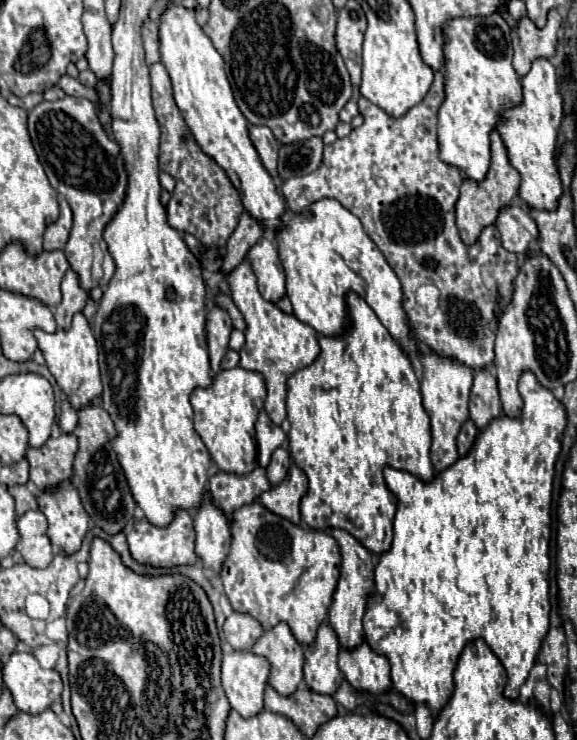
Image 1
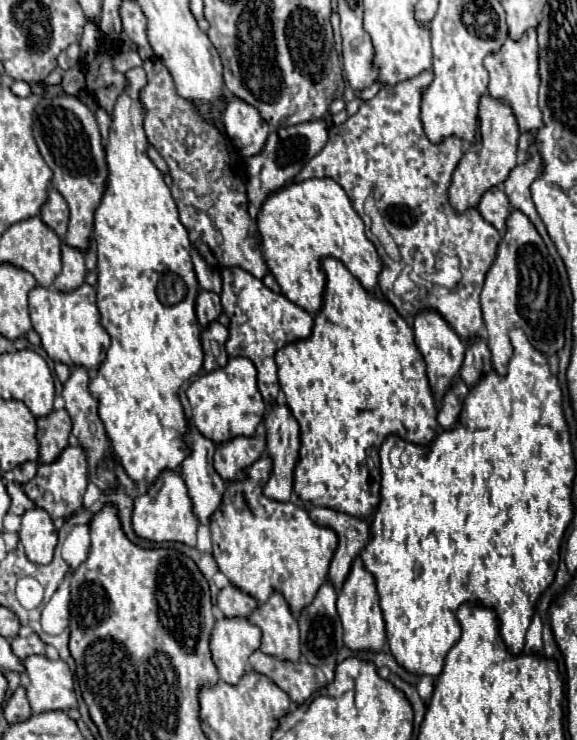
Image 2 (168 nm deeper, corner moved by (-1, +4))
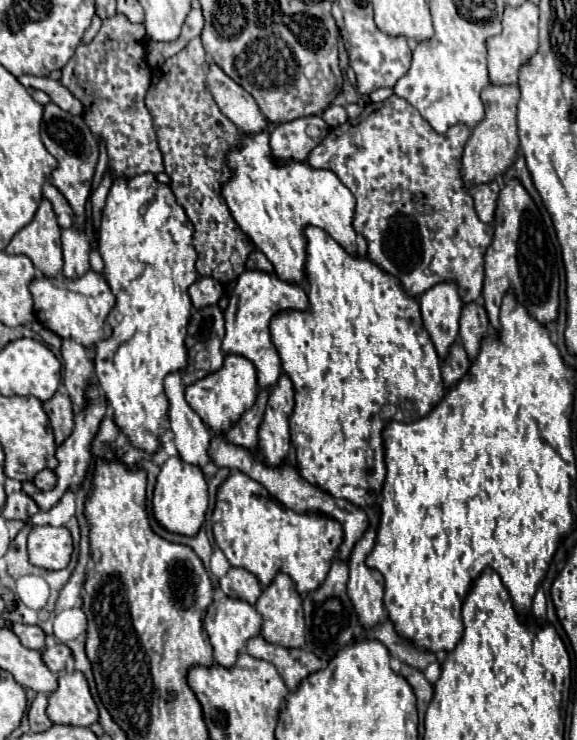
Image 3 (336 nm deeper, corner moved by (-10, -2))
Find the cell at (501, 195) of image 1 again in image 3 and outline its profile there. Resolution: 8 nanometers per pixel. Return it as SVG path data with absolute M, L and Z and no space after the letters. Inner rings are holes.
M488 84L482 90L482 102L486 106L486 116L472 130L472 136L464 148L462 156L462 180L464 186L488 184L494 176L504 176L508 168L514 166L518 158L518 126L516 126L516 104L520 100L520 90L516 86L494 86Z

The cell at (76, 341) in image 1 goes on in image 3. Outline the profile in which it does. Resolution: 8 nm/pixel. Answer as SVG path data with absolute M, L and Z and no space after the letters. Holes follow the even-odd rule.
M92 270L76 280L68 280L64 276L56 276L56 278L36 276L30 284L30 292L34 300L36 320L44 328L58 334L62 340L74 340L84 348L94 348L98 340L104 340L106 332L110 332L108 316L114 308L114 294L106 284L104 276Z

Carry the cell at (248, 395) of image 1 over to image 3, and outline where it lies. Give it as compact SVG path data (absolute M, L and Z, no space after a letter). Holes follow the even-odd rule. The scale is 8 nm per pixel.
M228 354L224 358L224 366L218 372L212 372L186 388L186 402L202 418L210 432L226 434L226 428L230 428L230 424L234 424L234 420L238 420L238 416L242 416L246 408L250 408L250 404L254 404L256 394L258 380L254 364L250 364L250 360L246 360L244 356Z

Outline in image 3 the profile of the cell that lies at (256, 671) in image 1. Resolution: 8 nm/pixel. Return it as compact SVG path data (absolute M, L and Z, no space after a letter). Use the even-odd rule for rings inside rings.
M224 598L222 602L214 602L206 614L206 632L208 632L210 644L214 648L214 660L218 664L222 664L224 668L232 668L236 664L238 654L242 652L246 642L256 638L260 634L260 630L262 630L262 618L254 610L254 606L250 606L248 602L242 602L242 600Z

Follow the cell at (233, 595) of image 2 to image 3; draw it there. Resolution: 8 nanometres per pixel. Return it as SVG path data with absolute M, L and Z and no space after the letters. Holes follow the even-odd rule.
M232 568L224 578L220 578L220 588L228 598L246 600L248 604L256 604L258 596L262 594L258 580L242 568Z

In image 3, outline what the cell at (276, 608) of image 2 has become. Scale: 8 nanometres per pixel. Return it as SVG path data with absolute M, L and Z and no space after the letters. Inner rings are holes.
M278 574L274 578L274 582L264 588L262 596L256 602L256 612L262 616L262 632L260 636L270 642L270 644L278 644L284 648L304 648L304 612L302 612L302 598L296 594L294 584L290 580L290 576L286 574Z

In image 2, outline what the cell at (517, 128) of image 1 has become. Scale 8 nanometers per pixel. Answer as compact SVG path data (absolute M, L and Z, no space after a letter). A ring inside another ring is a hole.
M529 28L519 40L507 38L505 44L497 52L491 52L483 60L483 66L489 72L489 94L493 98L503 98L505 102L509 102L515 116L517 116L519 132L521 132L519 148L529 148L533 144L533 130L537 130L541 126L541 110L537 110L537 82L539 82L539 78L537 78L537 34L535 34L535 28Z

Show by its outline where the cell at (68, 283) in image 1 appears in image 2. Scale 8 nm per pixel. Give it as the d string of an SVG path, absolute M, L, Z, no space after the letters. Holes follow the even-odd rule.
M63 242L61 246L61 262L63 262L63 270L57 274L57 278L53 280L53 288L55 290L75 290L77 286L81 286L85 282L85 260L83 260L83 250L67 246Z

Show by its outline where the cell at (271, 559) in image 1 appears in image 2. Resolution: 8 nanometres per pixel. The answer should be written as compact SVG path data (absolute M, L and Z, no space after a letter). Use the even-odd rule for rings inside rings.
M263 454L257 462L245 468L245 480L227 482L221 506L211 516L213 558L217 560L219 570L229 578L229 582L233 582L233 586L237 586L239 590L245 590L245 594L253 594L257 602L265 602L265 598L269 598L273 590L281 590L291 610L301 612L301 608L315 598L317 590L321 588L321 582L325 582L329 574L329 562L337 546L337 534L333 534L333 530L329 530L327 526L315 524L305 512L301 516L301 510L295 504L281 504L263 496L263 486L267 478L269 456Z

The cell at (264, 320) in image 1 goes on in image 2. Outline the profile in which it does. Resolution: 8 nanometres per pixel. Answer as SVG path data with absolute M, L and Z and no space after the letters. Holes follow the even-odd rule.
M225 268L221 304L223 312L229 316L229 338L225 342L225 350L229 356L245 356L257 368L257 388L265 400L277 402L279 380L277 380L277 364L273 362L273 354L285 346L285 342L295 342L297 338L307 338L313 328L313 314L293 304L287 296L269 290L259 278L241 268Z

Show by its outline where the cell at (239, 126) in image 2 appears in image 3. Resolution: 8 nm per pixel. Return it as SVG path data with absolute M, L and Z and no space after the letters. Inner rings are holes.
M208 64L206 76L218 108L236 124L238 132L262 132L262 128L268 132L266 116L262 116L256 100L242 86L228 78L216 64Z

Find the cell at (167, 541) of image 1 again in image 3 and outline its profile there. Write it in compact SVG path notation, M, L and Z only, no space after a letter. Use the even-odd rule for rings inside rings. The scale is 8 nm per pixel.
M168 458L158 474L152 498L152 512L156 522L172 534L194 538L204 524L206 510L208 510L208 486L202 470L198 466L182 462L180 458Z

